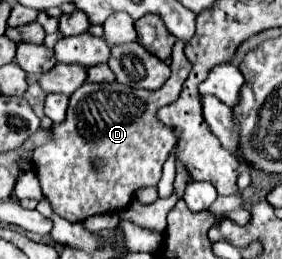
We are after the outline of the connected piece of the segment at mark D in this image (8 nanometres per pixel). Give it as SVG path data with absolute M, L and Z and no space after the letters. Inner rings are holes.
M187 41L175 43L173 55L171 55L171 77L157 91L149 93L147 89L133 89L133 87L121 85L117 81L113 81L113 83L83 83L69 97L67 119L61 125L53 127L55 139L43 147L37 147L31 157L35 175L41 183L41 191L45 195L45 199L51 203L51 209L55 215L59 215L71 223L81 223L89 215L121 211L133 201L133 193L137 189L159 183L161 167L163 167L167 155L173 151L177 137L171 127L157 121L155 113L163 105L169 105L179 97L181 87L191 73L191 63L185 59L185 53L183 53L185 45L187 45ZM91 157L101 159L99 171L95 171L91 167L91 161L89 161Z

